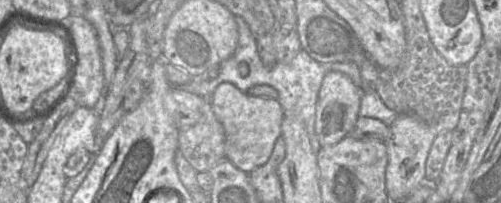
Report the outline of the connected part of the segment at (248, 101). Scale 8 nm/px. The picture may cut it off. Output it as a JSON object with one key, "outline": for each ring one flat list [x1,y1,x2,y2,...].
{"outline":[[221,83,209,98,211,107,225,129,226,158,248,174,263,166,270,158,275,142,281,136,284,111,277,99,257,97,235,85]]}

